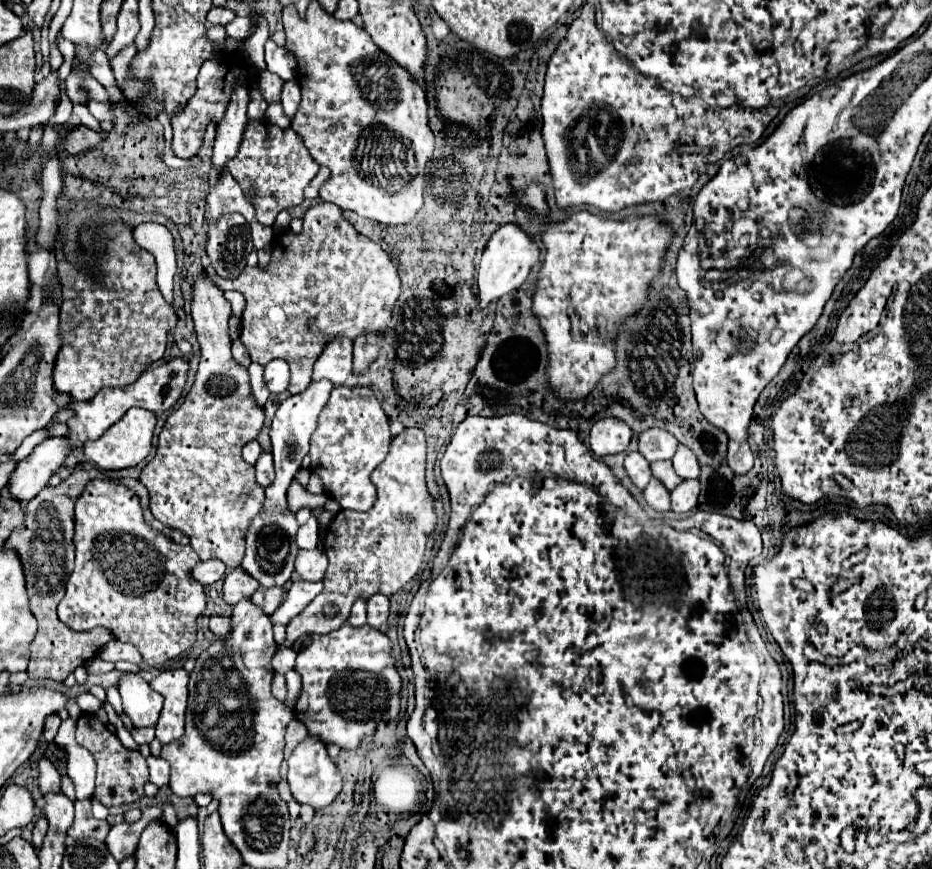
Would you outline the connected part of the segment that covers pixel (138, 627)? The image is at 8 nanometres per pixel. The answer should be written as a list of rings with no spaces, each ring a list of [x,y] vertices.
[[[93,479],[93,481],[87,483],[87,487],[83,489],[81,497],[79,497],[77,503],[75,503],[75,537],[73,537],[73,541],[75,541],[75,549],[77,549],[77,555],[75,555],[75,571],[73,571],[73,575],[71,575],[69,581],[67,581],[65,597],[63,597],[61,603],[59,603],[59,619],[61,619],[67,627],[71,627],[71,629],[75,629],[75,631],[89,631],[89,629],[93,629],[93,627],[107,627],[117,639],[133,643],[133,645],[141,651],[143,663],[147,663],[147,665],[161,665],[161,663],[165,663],[167,659],[177,657],[179,653],[183,653],[185,649],[189,649],[189,647],[195,643],[197,617],[203,613],[203,609],[205,609],[205,605],[207,605],[207,595],[205,595],[203,585],[189,577],[189,571],[199,563],[199,557],[197,557],[197,553],[193,551],[191,545],[187,545],[187,547],[177,545],[171,537],[165,537],[161,531],[157,531],[157,529],[153,529],[149,523],[145,523],[139,497],[137,497],[127,485],[113,483],[111,479]]]

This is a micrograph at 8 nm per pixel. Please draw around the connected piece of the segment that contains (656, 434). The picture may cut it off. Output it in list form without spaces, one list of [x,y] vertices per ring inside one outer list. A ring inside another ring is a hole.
[[[647,429],[639,437],[639,453],[649,461],[661,461],[661,459],[671,459],[673,453],[677,451],[677,439],[665,431],[665,429]]]

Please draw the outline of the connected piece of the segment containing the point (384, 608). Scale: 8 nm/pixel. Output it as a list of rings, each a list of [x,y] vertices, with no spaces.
[[[373,595],[367,601],[367,623],[375,629],[381,629],[389,617],[389,599],[385,595]]]

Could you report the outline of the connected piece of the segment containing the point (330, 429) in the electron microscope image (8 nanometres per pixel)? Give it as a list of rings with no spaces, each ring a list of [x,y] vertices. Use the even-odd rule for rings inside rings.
[[[335,387],[331,391],[327,405],[321,411],[317,431],[311,437],[311,451],[309,451],[311,473],[319,475],[319,479],[323,481],[323,487],[325,487],[325,495],[335,499],[341,505],[341,509],[367,511],[373,507],[373,501],[377,499],[377,491],[373,489],[369,475],[387,457],[389,443],[391,443],[391,431],[387,425],[387,415],[385,415],[375,391],[371,387]]]

